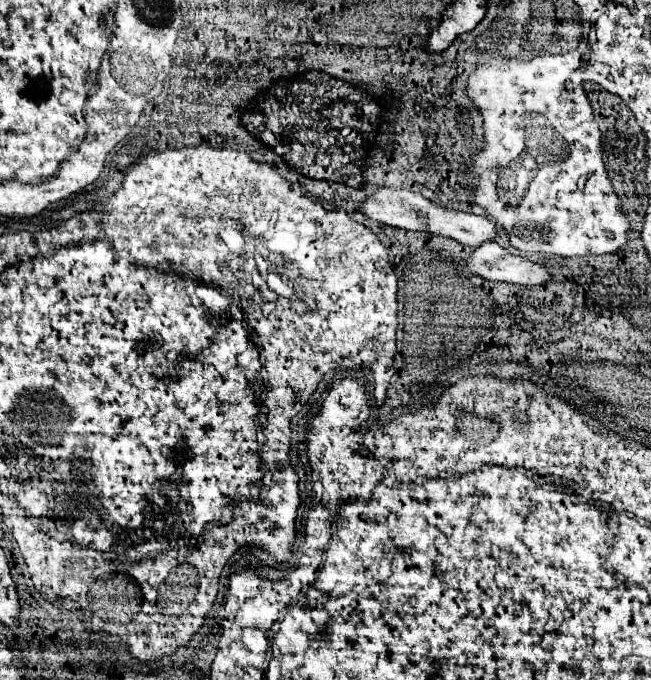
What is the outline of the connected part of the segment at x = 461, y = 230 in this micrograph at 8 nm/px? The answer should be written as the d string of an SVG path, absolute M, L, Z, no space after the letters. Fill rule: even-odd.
M381 186L381 188L377 188L375 194L365 198L365 202L359 206L359 212L363 212L365 216L369 216L385 226L441 234L441 236L447 236L447 238L451 238L463 246L471 246L471 248L477 248L477 244L483 244L483 242L491 240L493 236L497 236L497 228L485 216L447 210L447 208L437 206L431 200L423 198L421 194L413 194L409 190L397 190L397 188L389 188L389 186Z

